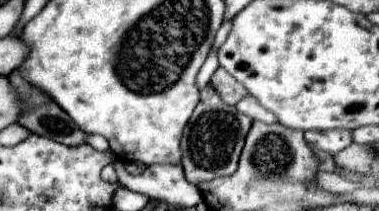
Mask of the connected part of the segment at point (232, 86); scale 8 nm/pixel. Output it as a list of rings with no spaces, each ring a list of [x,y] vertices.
[[[222,67],[216,69],[216,73],[212,75],[212,81],[210,81],[210,83],[218,89],[222,101],[226,101],[228,105],[236,105],[242,97],[248,95],[248,91],[244,89],[244,85],[240,85],[240,83],[238,83],[226,69],[222,69]]]

